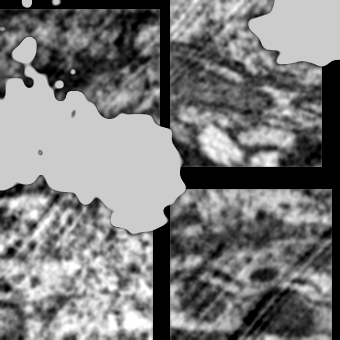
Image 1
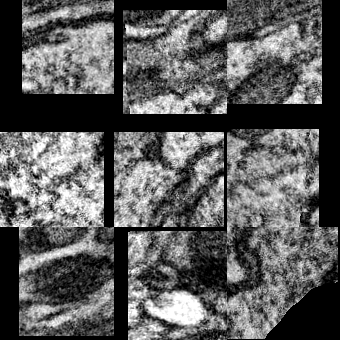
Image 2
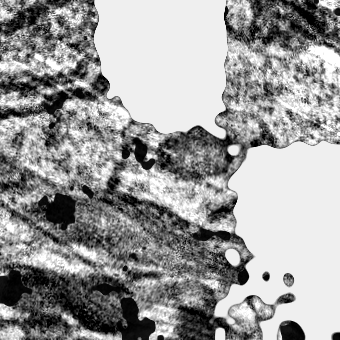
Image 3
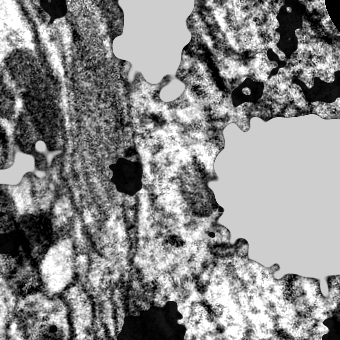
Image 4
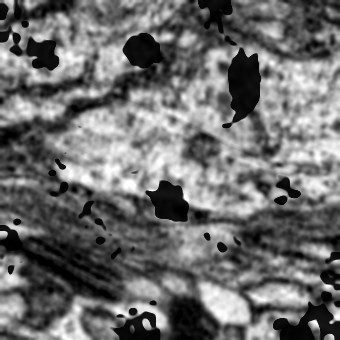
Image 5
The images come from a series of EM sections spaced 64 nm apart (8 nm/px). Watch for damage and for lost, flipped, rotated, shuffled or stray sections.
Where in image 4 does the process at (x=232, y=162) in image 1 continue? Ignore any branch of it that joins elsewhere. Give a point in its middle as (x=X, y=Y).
(x=56, y=271)

